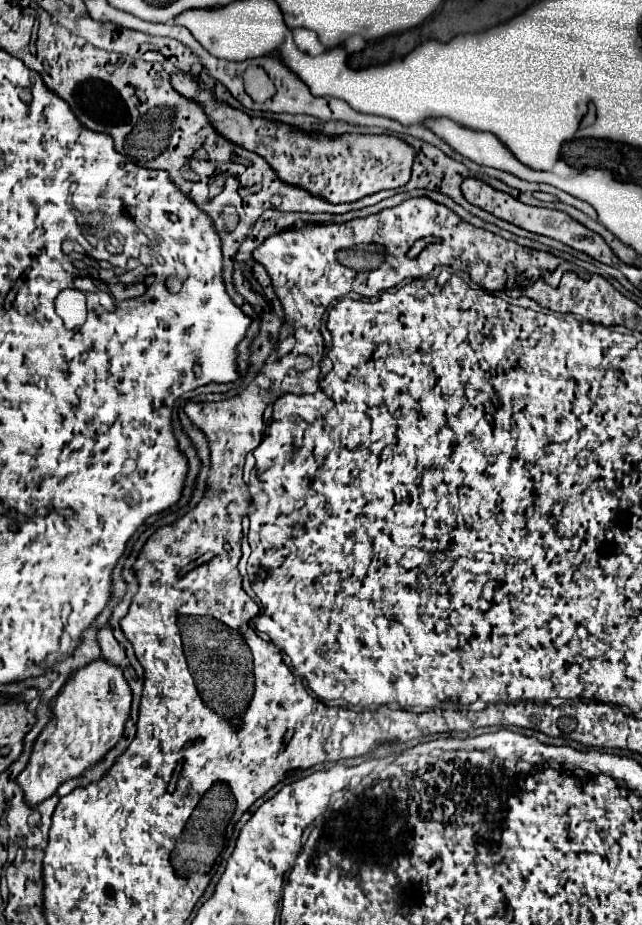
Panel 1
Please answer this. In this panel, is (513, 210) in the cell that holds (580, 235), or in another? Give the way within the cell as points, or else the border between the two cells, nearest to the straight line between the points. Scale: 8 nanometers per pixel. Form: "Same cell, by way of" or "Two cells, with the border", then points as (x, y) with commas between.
Same cell, by way of (546, 229)

